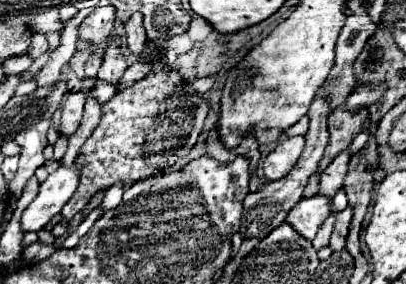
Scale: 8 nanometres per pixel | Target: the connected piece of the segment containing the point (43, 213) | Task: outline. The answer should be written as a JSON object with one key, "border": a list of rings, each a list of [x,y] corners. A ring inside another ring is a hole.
{"border":[[[77,163],[61,165],[41,183],[37,197],[21,215],[23,231],[39,231],[51,221],[53,215],[61,213],[63,205],[71,199],[79,185],[79,171],[81,169]]]}

